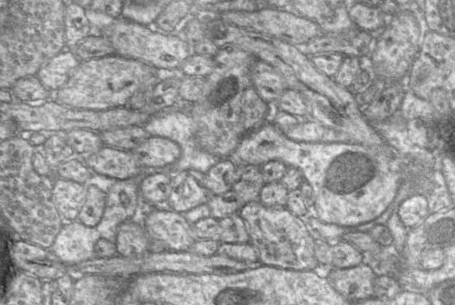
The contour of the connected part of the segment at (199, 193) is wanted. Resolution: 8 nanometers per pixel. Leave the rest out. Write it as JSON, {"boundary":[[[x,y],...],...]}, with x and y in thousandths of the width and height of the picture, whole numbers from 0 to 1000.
{"boundary":[[[404,557],[378,574],[376,633],[365,679],[404,702],[453,669],[466,643],[451,610],[451,570],[433,557]]]}

